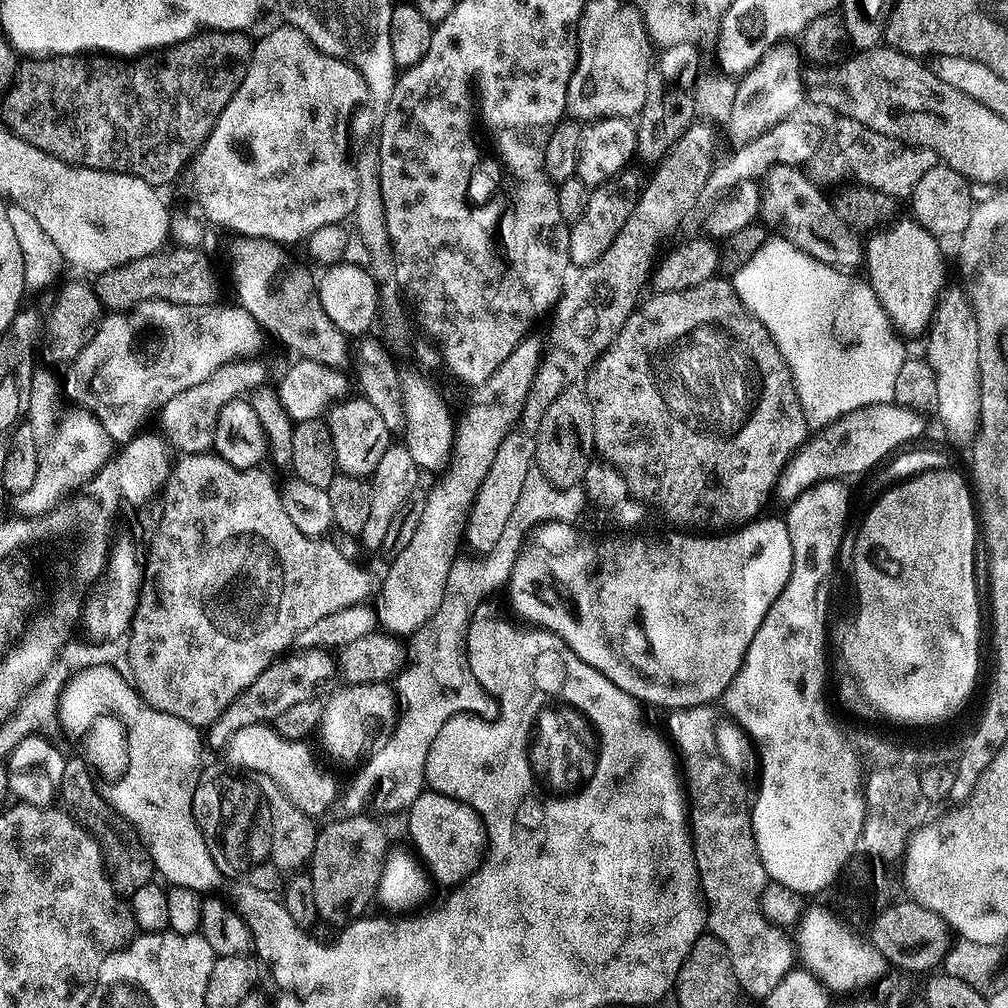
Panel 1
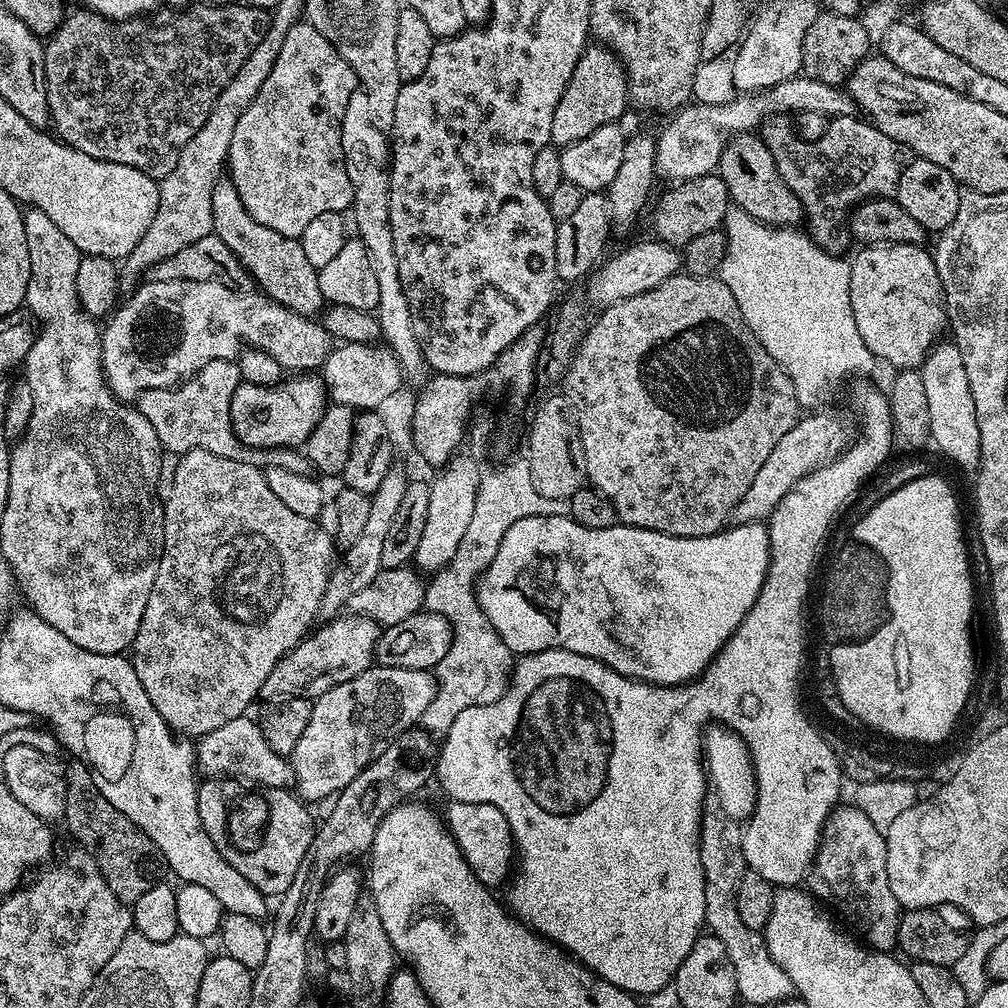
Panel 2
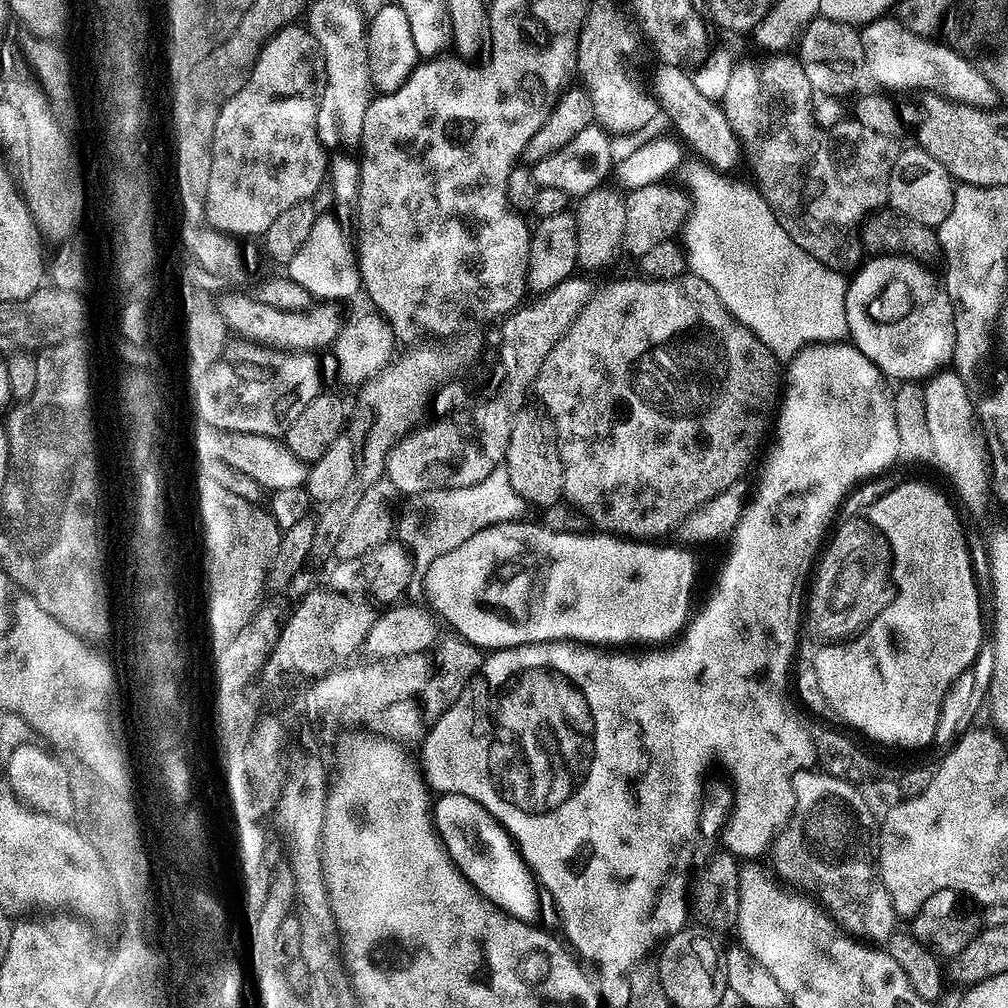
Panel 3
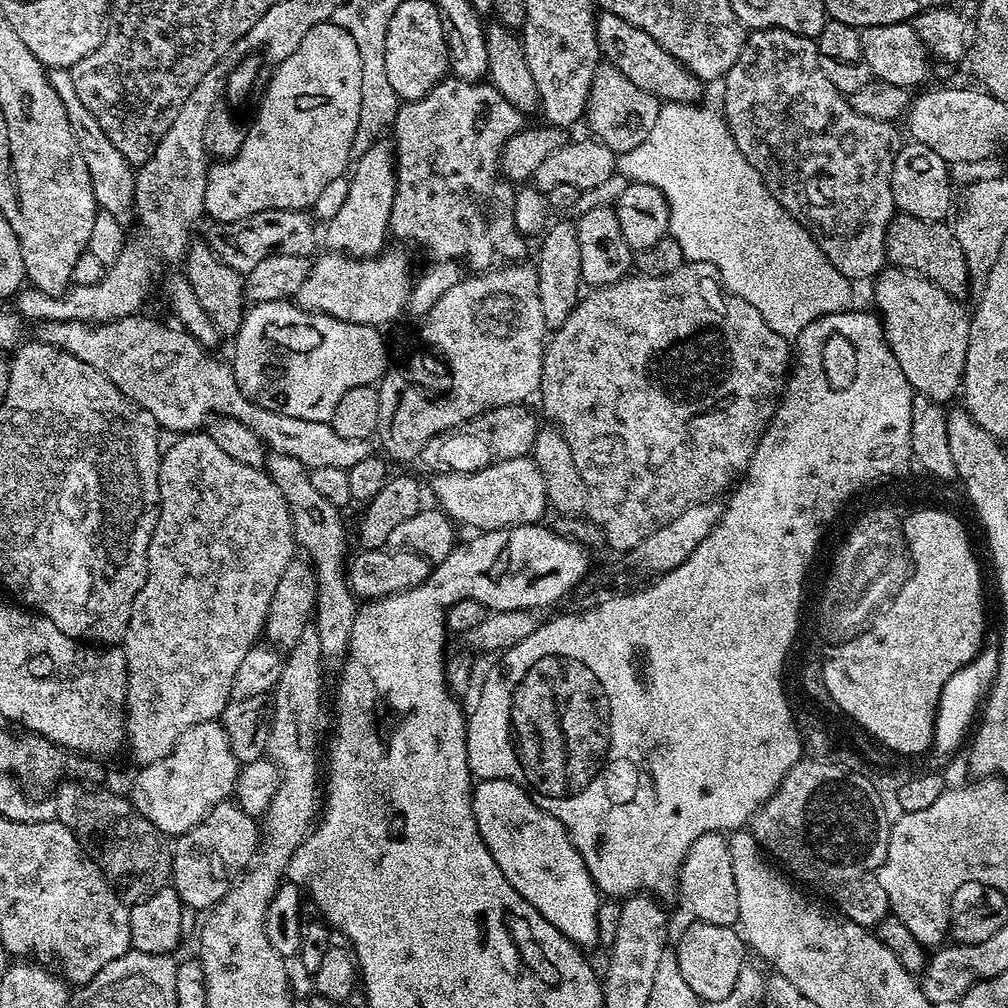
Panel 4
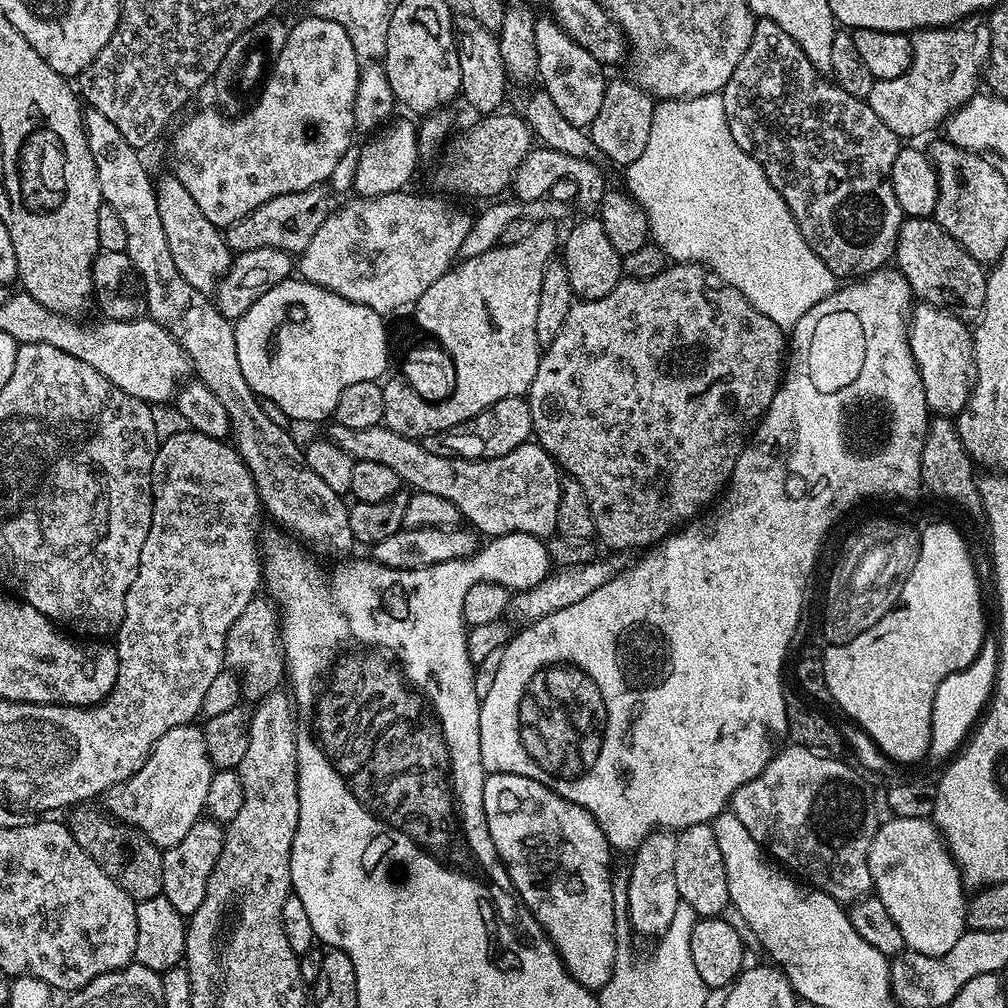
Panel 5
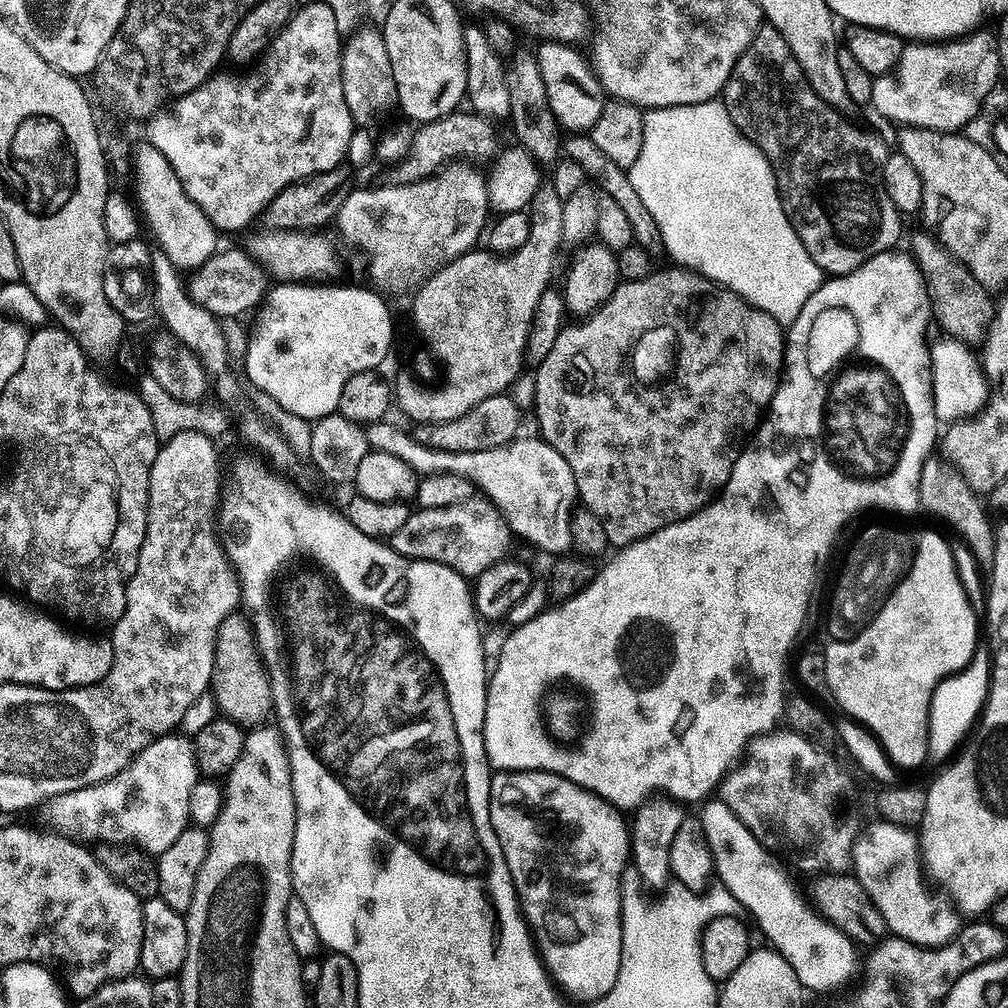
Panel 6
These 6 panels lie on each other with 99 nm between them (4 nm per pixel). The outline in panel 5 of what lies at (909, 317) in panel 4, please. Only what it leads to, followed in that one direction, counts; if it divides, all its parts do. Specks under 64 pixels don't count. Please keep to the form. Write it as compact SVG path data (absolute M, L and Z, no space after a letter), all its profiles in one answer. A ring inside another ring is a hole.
M920 302L913 307L908 322L908 345L920 371L929 409L936 416L959 416L968 407L976 370L969 325L951 312Z

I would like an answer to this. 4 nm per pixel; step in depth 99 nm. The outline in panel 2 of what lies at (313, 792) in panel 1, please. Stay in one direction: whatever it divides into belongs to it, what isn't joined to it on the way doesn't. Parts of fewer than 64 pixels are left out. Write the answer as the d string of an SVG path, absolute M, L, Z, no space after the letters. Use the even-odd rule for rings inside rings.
M248 714L239 716L226 722L226 726L218 726L218 730L199 737L194 748L197 769L208 778L243 778L256 786L291 789L294 784L291 763L270 748L261 725L250 717Z

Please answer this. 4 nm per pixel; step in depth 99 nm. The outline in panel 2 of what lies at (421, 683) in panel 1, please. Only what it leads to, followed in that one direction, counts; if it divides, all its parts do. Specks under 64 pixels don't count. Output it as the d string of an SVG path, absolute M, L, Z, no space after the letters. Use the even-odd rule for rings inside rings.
M472 532L462 534L458 550L448 568L449 573L456 576L456 596L449 600L446 609L446 615L452 623L453 640L446 657L434 669L438 682L437 694L420 719L423 729L436 738L448 732L462 710L478 705L492 705L500 700L510 682L511 670L515 668L516 660L512 651L487 622L479 608L477 595L473 591L469 592L470 586L475 585L497 554L497 543L486 541L486 535Z

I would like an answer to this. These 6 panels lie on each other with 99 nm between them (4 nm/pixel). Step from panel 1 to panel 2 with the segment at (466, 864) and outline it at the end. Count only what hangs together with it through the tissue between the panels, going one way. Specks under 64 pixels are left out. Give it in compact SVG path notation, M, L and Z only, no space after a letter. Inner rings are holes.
M452 800L449 808L443 810L442 819L452 833L464 860L472 868L474 875L486 886L500 884L508 876L508 867L514 864L514 841L508 819L489 804L471 804Z

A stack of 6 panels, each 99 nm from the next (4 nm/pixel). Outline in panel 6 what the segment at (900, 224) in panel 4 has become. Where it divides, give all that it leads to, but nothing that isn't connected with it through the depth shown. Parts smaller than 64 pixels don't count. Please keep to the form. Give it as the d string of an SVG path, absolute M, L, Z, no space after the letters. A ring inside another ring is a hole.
M920 230L920 233L912 240L911 253L916 258L921 272L924 273L925 279L928 281L930 295L934 303L935 317L940 320L947 335L954 340L962 340L969 346L983 345L986 340L986 329L991 325L994 317L994 300L990 297L989 289L982 286L982 282L978 282L978 278L974 278L974 274L970 274L970 270L962 262L958 262L941 246L940 241L927 231Z

